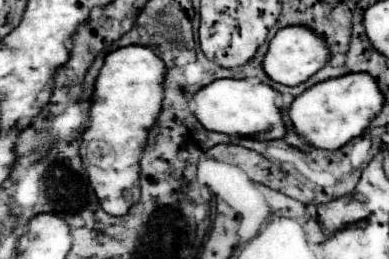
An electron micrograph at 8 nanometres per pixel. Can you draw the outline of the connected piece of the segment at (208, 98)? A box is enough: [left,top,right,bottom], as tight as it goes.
[193,78,285,140]

